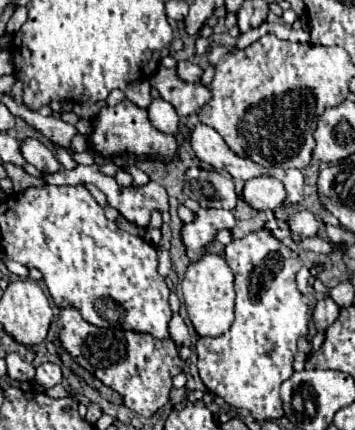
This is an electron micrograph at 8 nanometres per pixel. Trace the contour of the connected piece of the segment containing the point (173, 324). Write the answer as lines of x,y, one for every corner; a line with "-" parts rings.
176,312
174,316
172,316
172,320
168,322
168,332
170,332
170,340
176,344
176,348
178,348
178,354
180,354
180,358
182,360
186,360
186,358
190,358
190,332
188,332
188,326
184,324
184,320
180,318
180,314

